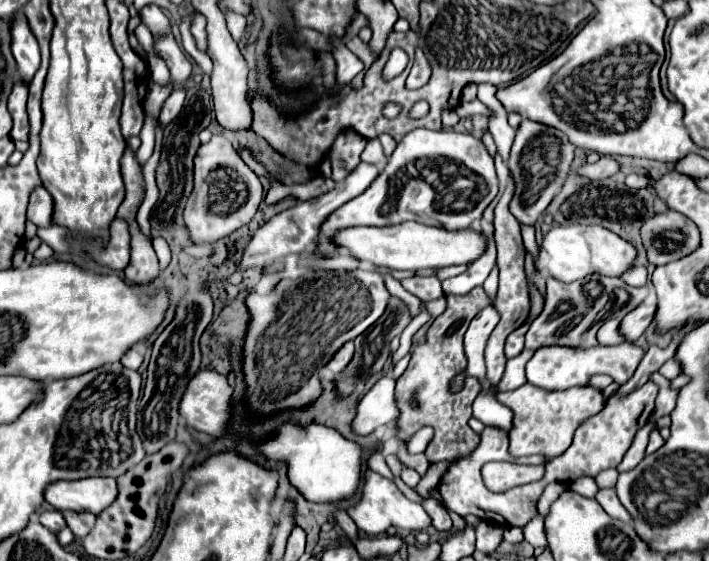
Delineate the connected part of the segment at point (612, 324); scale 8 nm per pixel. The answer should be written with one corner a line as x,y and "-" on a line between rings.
616,318
608,320
608,322
598,330
598,344
602,344
602,346
612,346
612,344
624,342
624,338
622,338
620,332
618,332
618,324
620,324
620,320
616,320

